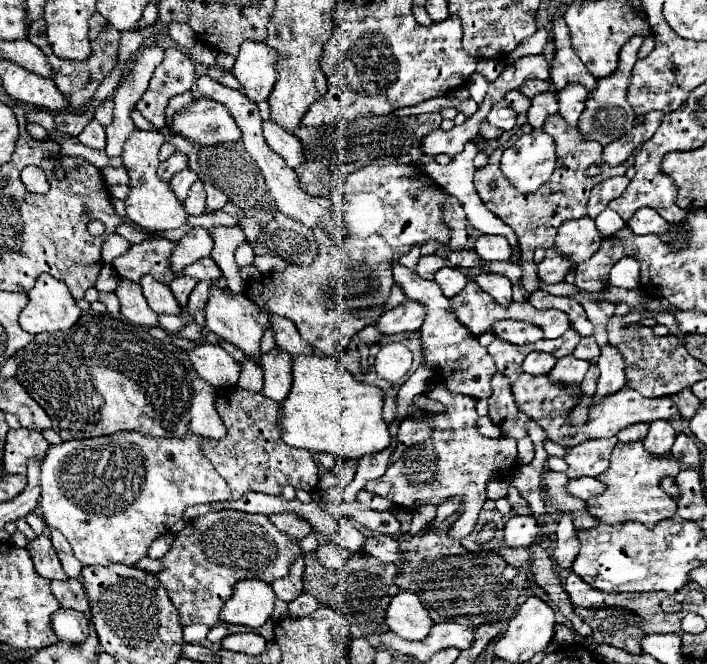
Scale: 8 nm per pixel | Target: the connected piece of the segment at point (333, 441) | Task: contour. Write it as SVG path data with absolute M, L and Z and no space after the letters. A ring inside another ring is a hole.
M318 354L294 358L292 376L292 390L280 404L280 430L288 446L334 454L338 458L362 458L390 446L388 424L382 418L384 400L380 388L354 380L336 358Z

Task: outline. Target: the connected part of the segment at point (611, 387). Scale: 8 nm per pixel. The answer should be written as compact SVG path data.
M606 344L602 348L602 354L598 358L598 368L600 368L600 380L598 380L598 390L596 398L610 396L618 392L626 384L626 374L624 374L624 358L618 348Z

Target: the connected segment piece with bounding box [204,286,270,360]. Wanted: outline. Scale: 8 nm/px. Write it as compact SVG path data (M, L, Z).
M212 286L208 294L208 304L204 306L204 320L206 320L206 328L218 334L222 340L236 344L246 356L260 360L260 338L268 328L270 316L260 312L258 306L252 304L244 294L232 294L228 290Z

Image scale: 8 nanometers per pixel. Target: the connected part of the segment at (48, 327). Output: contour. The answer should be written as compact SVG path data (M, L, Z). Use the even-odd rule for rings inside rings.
M42 274L34 288L28 290L28 304L20 312L20 326L32 336L54 330L68 330L80 318L80 308L70 296L68 288L48 276Z

